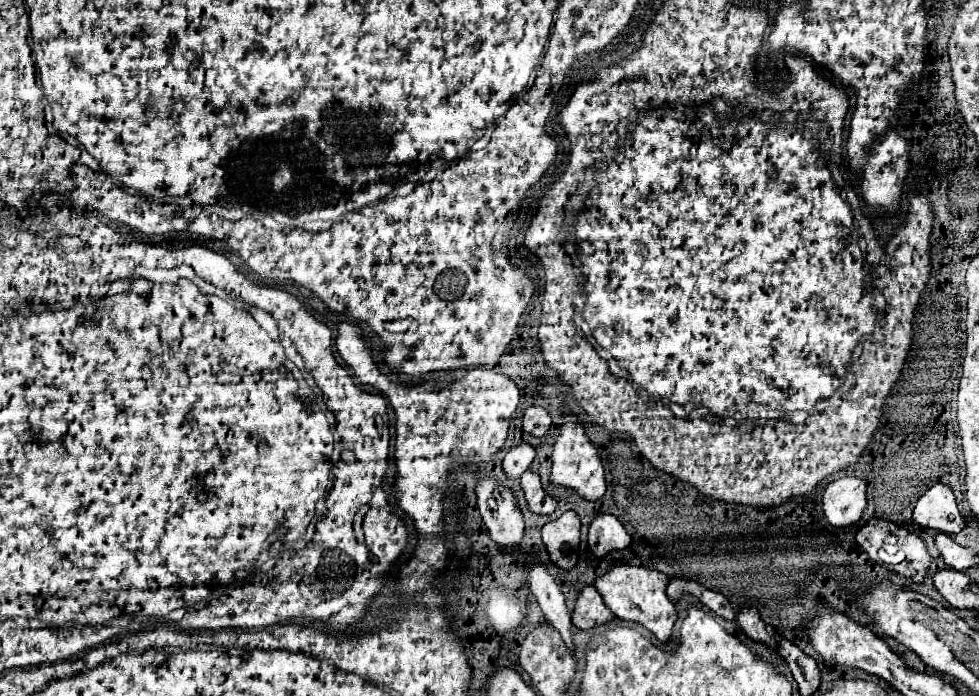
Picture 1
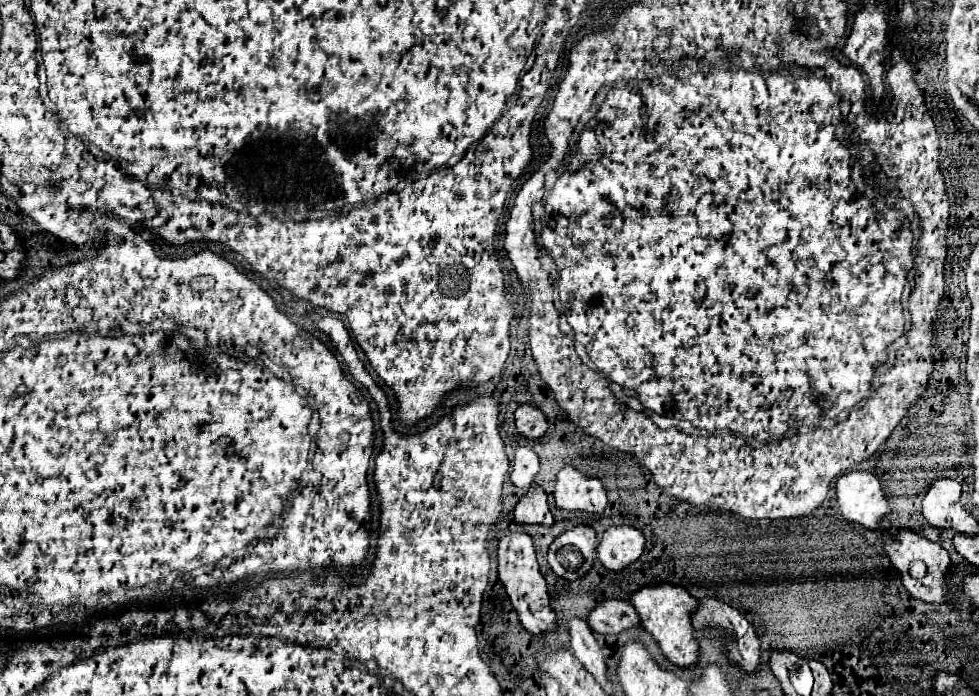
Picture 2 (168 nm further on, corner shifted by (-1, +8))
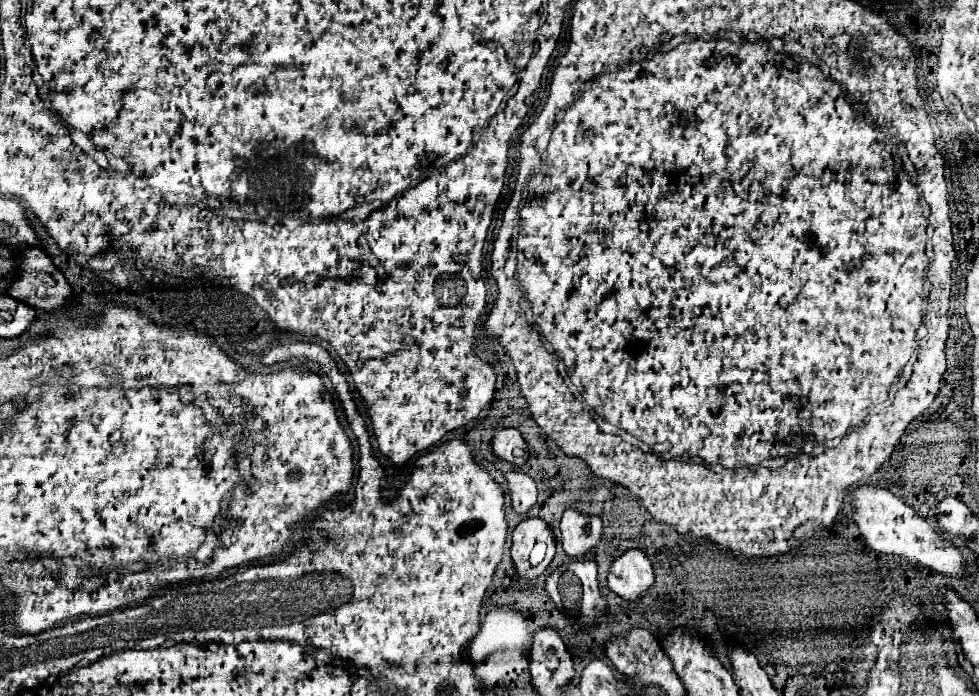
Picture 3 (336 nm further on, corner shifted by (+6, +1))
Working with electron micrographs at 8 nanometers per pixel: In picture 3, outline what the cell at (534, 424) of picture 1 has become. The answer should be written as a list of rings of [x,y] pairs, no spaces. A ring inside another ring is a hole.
[[[503,428],[499,430],[493,440],[493,452],[497,458],[501,460],[509,460],[515,466],[521,466],[527,462],[529,458],[529,450],[527,450],[527,440],[521,436],[521,432],[517,428]]]

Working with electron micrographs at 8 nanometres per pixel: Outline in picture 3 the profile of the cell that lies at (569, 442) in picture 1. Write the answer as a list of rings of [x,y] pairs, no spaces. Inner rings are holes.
[[[565,508],[561,516],[561,546],[569,556],[581,556],[589,552],[601,538],[601,518],[587,516],[577,508]]]

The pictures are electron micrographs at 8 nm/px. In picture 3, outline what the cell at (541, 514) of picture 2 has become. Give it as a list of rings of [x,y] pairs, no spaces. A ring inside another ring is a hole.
[[[525,518],[523,522],[519,522],[515,526],[511,558],[523,578],[535,578],[547,568],[547,564],[551,562],[551,548],[553,548],[553,536],[551,536],[551,530],[543,518]],[[535,542],[549,544],[549,552],[547,552],[547,558],[539,566],[533,568],[529,562],[529,554],[531,554]]]

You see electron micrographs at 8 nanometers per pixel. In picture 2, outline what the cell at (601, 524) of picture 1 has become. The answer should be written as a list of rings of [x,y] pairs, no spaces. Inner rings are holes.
[[[628,525],[608,527],[598,545],[598,559],[606,569],[618,573],[642,557],[644,545],[646,539],[638,529]]]

